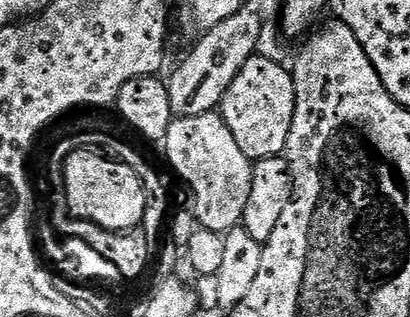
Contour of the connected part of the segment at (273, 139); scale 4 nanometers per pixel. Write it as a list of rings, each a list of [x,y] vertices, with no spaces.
[[[253,56],[242,64],[242,72],[234,76],[234,84],[226,88],[218,113],[234,136],[238,148],[249,160],[275,158],[288,149],[290,124],[294,120],[294,80],[283,61]]]

